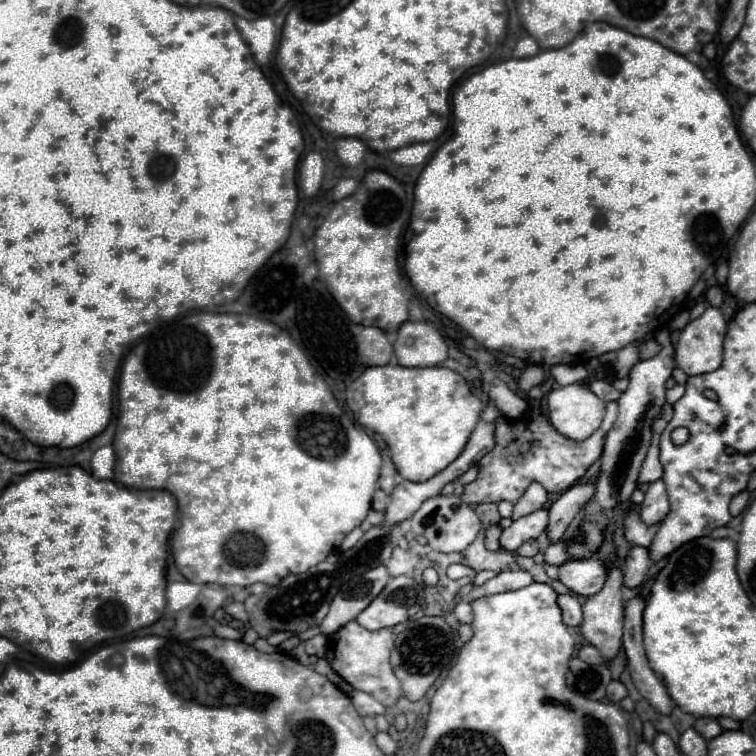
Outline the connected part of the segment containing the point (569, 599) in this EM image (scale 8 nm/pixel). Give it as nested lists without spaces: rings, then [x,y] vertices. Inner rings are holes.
[[[558,594],[558,606],[562,610],[562,620],[566,626],[578,626],[582,622],[582,606],[570,594]]]

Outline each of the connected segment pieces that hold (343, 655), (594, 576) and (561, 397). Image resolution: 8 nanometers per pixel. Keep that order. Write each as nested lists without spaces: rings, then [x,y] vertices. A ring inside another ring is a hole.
[[[356,620],[342,626],[328,638],[328,660],[330,666],[354,688],[374,696],[384,706],[394,706],[402,696],[402,688],[390,666],[390,652],[394,648],[394,632],[388,628],[366,630]]]
[[[594,556],[568,560],[558,570],[560,570],[560,582],[580,596],[592,596],[600,592],[606,580],[606,566]]]
[[[580,382],[560,386],[548,394],[548,418],[556,432],[570,440],[592,436],[604,418],[604,410],[606,402]]]

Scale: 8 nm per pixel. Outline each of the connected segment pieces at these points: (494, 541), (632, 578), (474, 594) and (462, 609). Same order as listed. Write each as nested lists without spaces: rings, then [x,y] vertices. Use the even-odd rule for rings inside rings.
[[[492,524],[486,528],[486,548],[488,550],[498,550],[498,538],[500,538],[502,528],[498,524]]]
[[[634,546],[624,560],[624,586],[638,588],[646,578],[648,566],[650,566],[648,550],[644,550],[642,546]]]
[[[508,570],[508,572],[500,572],[498,576],[494,576],[492,580],[488,580],[482,586],[476,586],[466,598],[472,602],[476,598],[482,596],[490,596],[490,594],[500,594],[500,592],[510,592],[510,590],[518,590],[524,588],[528,584],[532,584],[532,576],[526,570]]]
[[[462,600],[462,602],[454,608],[454,614],[456,614],[458,622],[464,622],[464,624],[470,624],[470,622],[472,622],[472,618],[474,618],[472,608],[470,608],[470,604],[468,604],[466,600]]]

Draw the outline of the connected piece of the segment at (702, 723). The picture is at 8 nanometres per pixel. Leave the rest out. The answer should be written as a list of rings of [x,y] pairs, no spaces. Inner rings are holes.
[[[698,718],[696,724],[694,724],[694,728],[696,728],[706,740],[712,740],[712,738],[716,738],[716,736],[722,734],[722,728],[720,728],[720,724],[718,724],[714,718]]]

